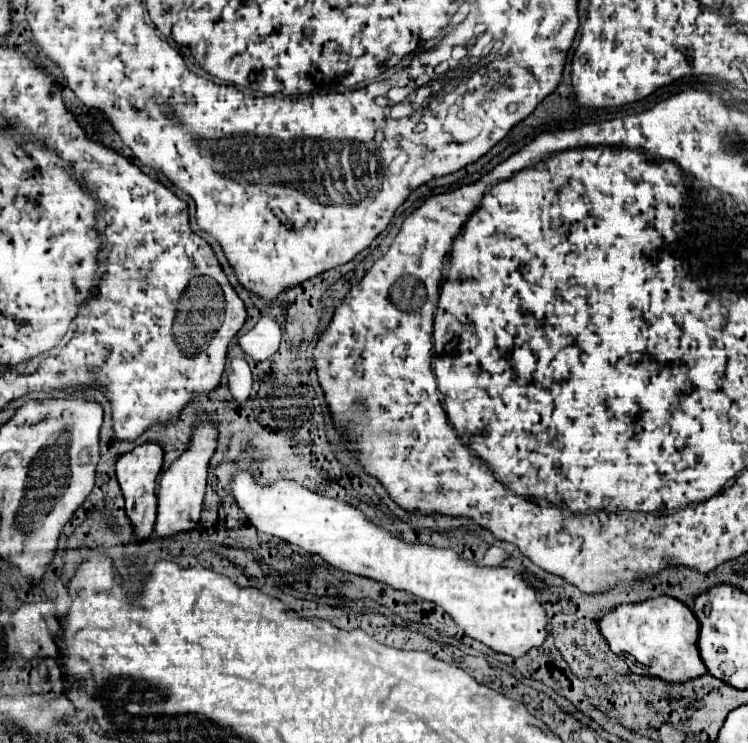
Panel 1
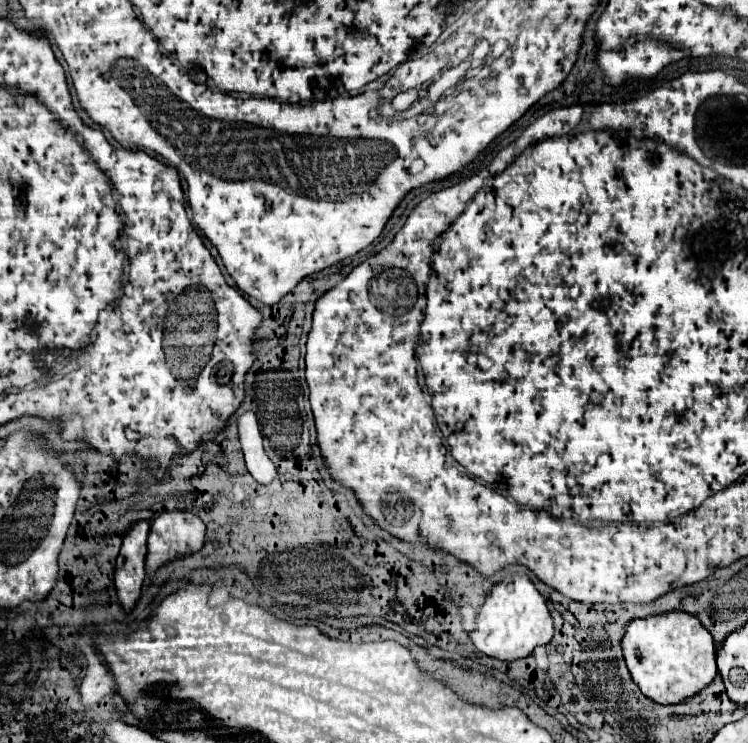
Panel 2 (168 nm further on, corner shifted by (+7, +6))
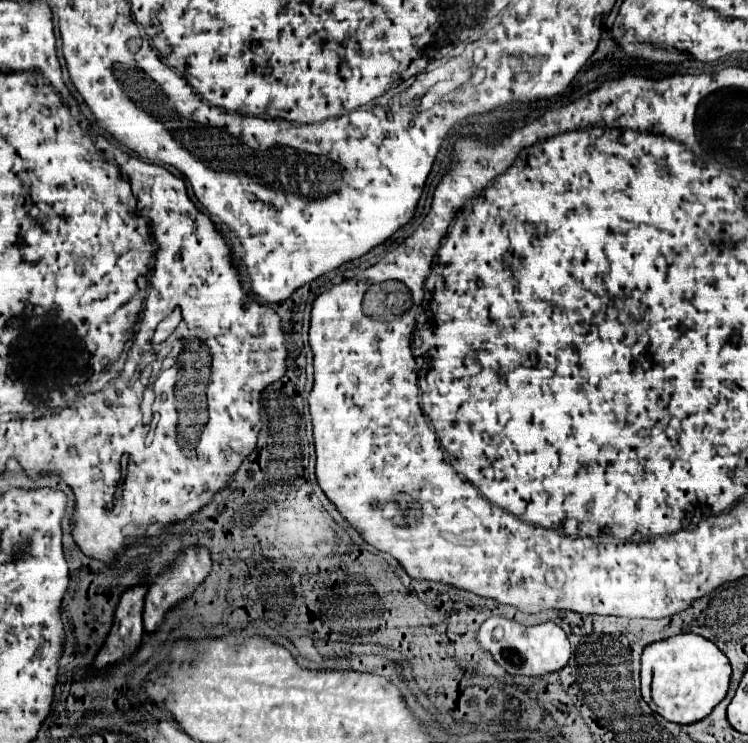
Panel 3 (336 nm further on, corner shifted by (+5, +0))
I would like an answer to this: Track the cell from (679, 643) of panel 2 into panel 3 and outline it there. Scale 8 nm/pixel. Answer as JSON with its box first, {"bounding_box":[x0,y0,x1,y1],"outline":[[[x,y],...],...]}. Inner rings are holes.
{"bounding_box":[642,633,732,725],"outline":[[[682,633],[652,643],[642,653],[642,697],[652,711],[678,725],[698,723],[708,717],[726,697],[730,675],[732,667],[728,659],[714,643],[694,633]]]}

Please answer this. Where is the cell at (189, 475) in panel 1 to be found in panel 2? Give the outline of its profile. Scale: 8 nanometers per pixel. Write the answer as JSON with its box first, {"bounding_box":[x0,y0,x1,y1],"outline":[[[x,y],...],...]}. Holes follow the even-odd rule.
{"bounding_box":[146,509,204,571],"outline":[[[174,509],[164,511],[152,521],[148,533],[148,555],[146,569],[154,571],[162,563],[194,553],[204,543],[204,523],[196,513]]]}

